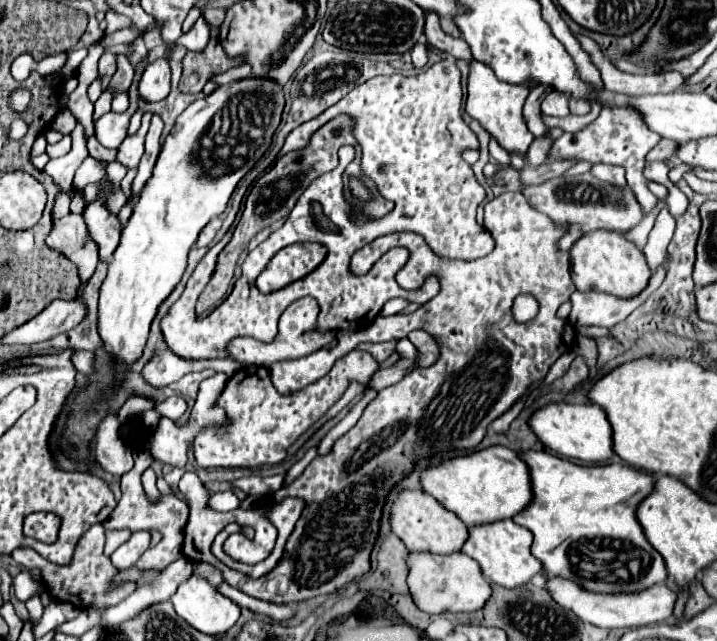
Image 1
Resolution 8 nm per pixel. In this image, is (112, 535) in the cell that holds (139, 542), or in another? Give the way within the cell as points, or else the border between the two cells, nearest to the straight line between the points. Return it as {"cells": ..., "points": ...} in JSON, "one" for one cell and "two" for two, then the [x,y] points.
{"cells":"two","points":[[110,557],[121,544],[129,540],[132,531]]}

